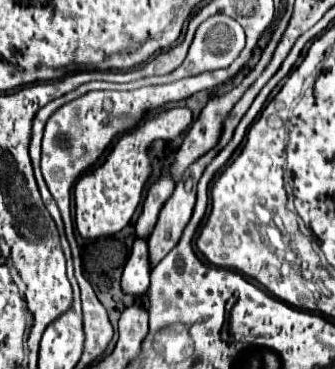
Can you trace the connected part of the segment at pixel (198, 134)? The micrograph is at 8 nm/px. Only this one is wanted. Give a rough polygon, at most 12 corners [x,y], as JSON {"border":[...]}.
{"border":[[272,36],[258,64],[226,94],[212,96],[186,130],[174,180],[220,138],[222,120],[272,58]]}

